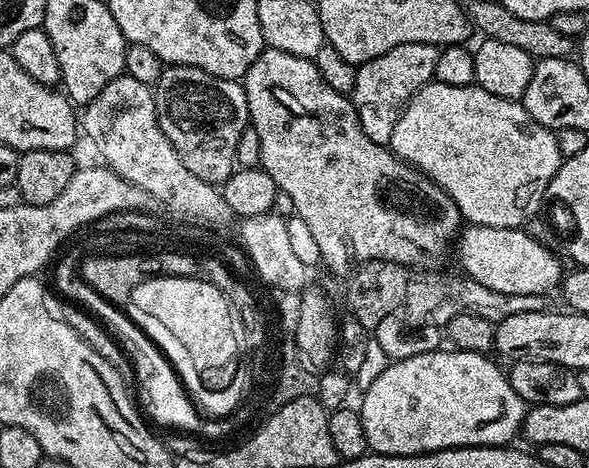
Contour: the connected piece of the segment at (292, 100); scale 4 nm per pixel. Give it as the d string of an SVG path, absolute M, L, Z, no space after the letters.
M266 48L246 71L244 87L246 101L248 102L248 114L250 115L249 127L252 129L252 136L254 132L255 138L258 139L258 156L262 159L259 160L260 167L270 175L272 182L278 187L279 193L290 199L290 204L294 207L293 215L303 219L305 225L308 226L313 235L313 240L319 246L319 254L323 265L326 266L327 264L334 272L342 272L346 267L349 269L359 262L387 260L397 264L407 264L416 269L438 270L443 267L442 263L449 256L451 259L452 249L455 247L460 229L464 224L456 202L452 202L452 198L448 198L446 191L432 183L417 168L412 167L411 164L405 164L400 157L394 155L387 145L372 142L372 138L368 138L368 134L364 134L364 130L360 126L351 97L332 90L332 86L328 86L328 82L324 82L324 78L314 60L300 58L296 54L284 54L284 50Z

